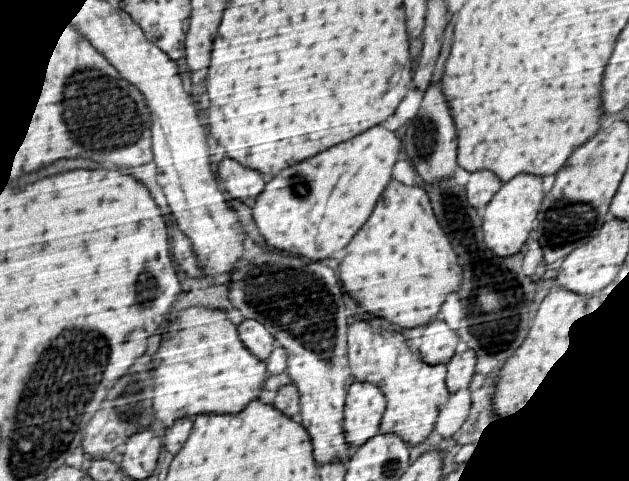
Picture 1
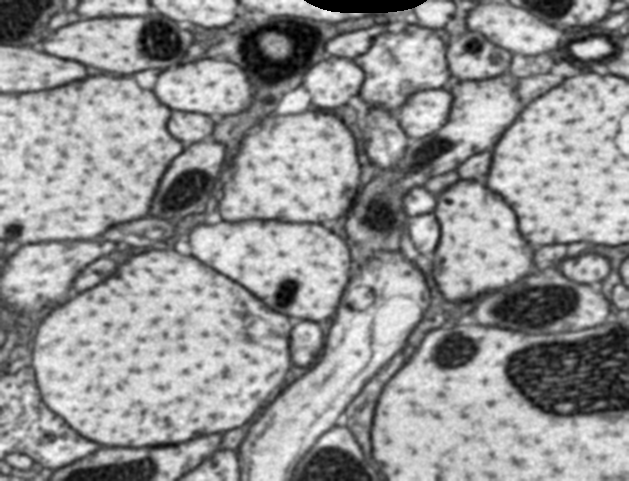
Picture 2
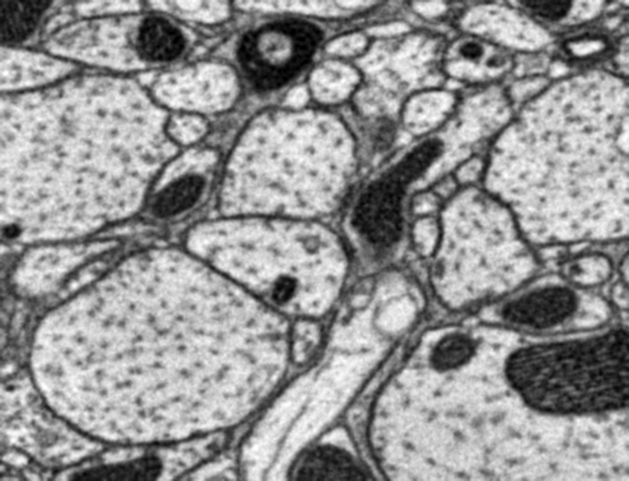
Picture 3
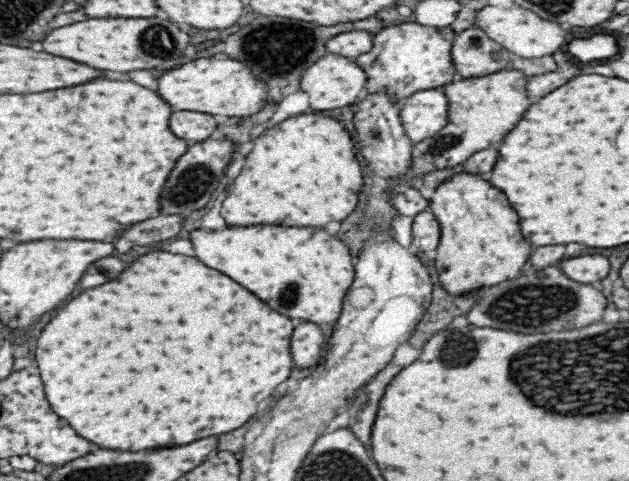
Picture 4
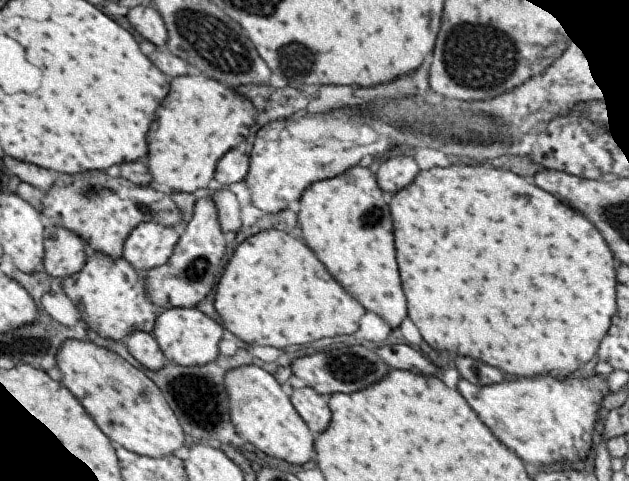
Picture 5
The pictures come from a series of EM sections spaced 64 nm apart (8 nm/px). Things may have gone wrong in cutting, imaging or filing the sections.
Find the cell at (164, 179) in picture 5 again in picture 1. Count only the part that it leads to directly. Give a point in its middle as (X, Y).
(200, 366)

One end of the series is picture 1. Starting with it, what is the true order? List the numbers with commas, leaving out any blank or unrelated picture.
1, 3, 2, 4, 5

